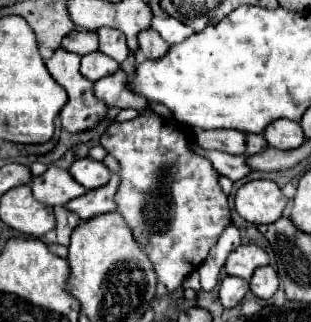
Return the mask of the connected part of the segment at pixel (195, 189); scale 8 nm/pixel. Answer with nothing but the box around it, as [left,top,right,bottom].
[101,114,229,294]

